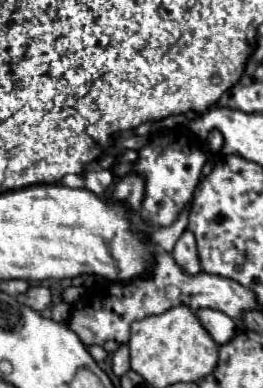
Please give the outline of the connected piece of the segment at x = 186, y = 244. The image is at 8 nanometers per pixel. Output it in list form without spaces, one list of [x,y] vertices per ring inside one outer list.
[[[185,230],[183,236],[177,240],[177,244],[173,248],[173,258],[183,268],[185,274],[195,276],[195,274],[203,272],[201,260],[197,254],[197,246],[195,246],[195,236],[189,230]]]

